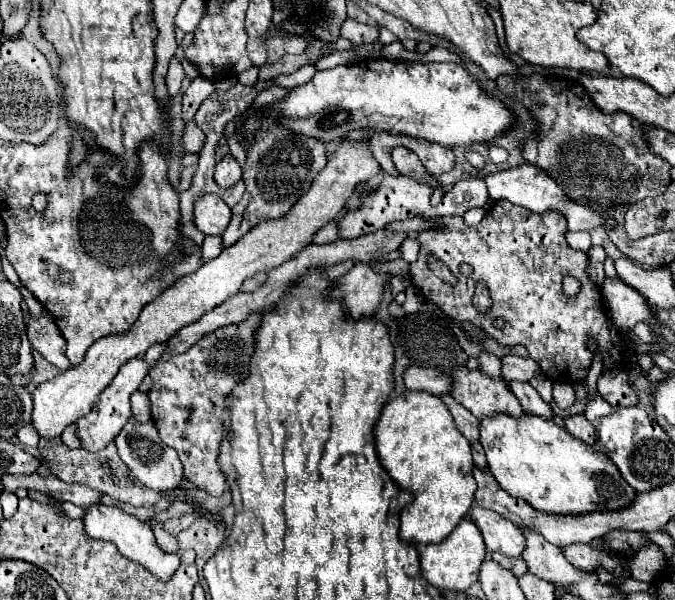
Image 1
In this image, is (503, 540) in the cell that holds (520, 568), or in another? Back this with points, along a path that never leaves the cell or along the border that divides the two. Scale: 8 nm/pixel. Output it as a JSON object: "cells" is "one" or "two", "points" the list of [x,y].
{"cells":"two","points":[[489,555],[494,552],[501,552],[502,554],[505,554],[506,556],[512,558],[521,557]]}

